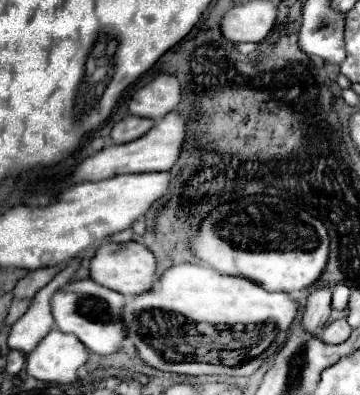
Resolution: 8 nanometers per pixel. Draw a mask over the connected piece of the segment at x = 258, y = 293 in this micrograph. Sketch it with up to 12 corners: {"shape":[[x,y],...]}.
{"shape":[[203,263],[127,299],[159,371],[243,377],[299,303]]}

